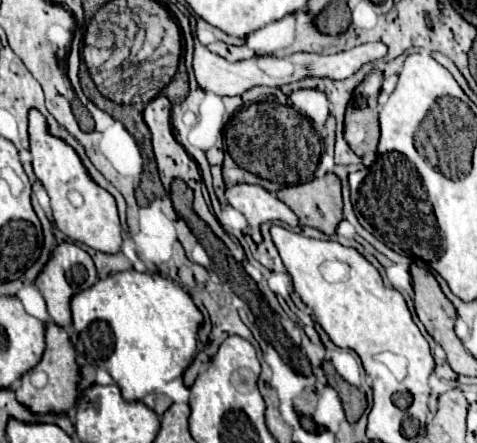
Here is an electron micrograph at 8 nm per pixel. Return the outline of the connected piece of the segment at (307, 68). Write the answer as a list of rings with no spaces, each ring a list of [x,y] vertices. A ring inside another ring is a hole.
[[[194,40],[196,50],[194,50],[194,74],[198,84],[206,90],[206,92],[214,92],[218,96],[238,96],[254,86],[282,86],[282,84],[290,84],[296,82],[300,78],[304,78],[306,74],[312,76],[326,76],[332,80],[342,80],[352,76],[362,64],[366,62],[374,62],[386,56],[388,46],[384,42],[366,42],[360,44],[356,48],[332,54],[332,56],[322,56],[322,54],[308,54],[308,52],[296,52],[292,56],[286,58],[274,58],[274,56],[256,56],[250,60],[242,60],[242,62],[226,62],[222,56],[210,52],[206,46],[202,46],[198,40]]]

